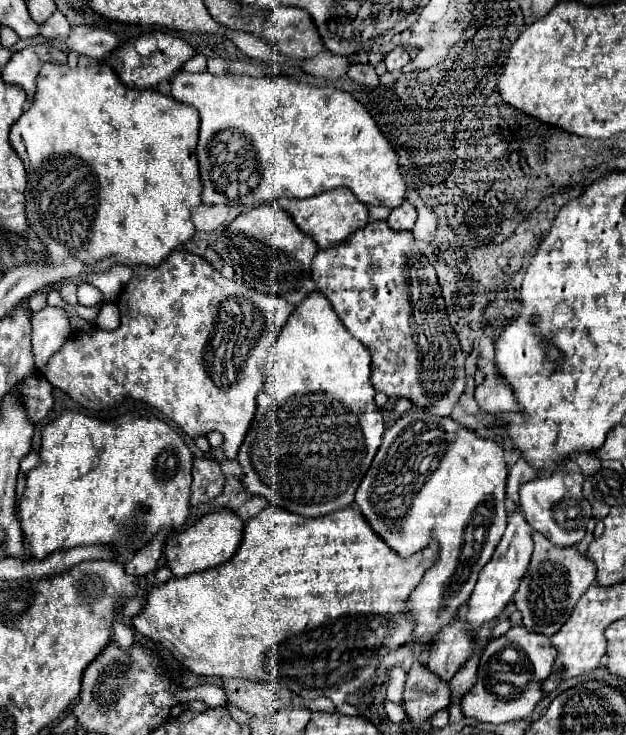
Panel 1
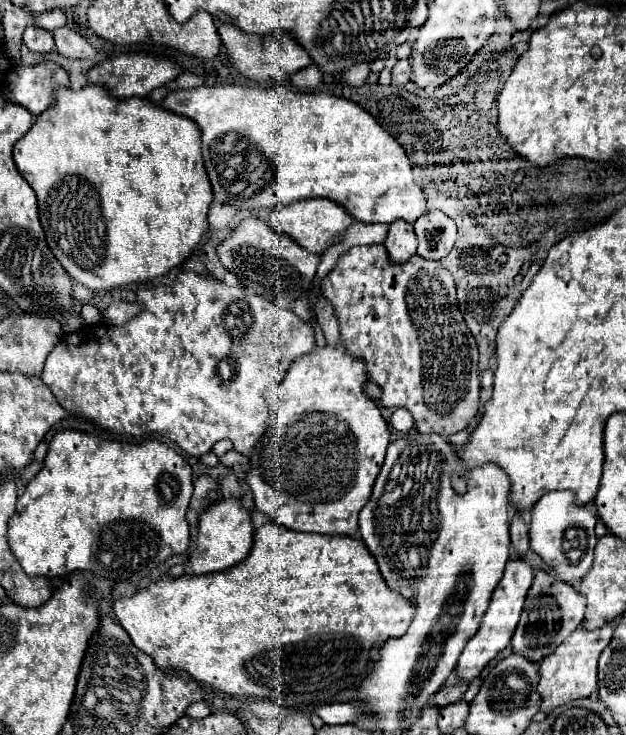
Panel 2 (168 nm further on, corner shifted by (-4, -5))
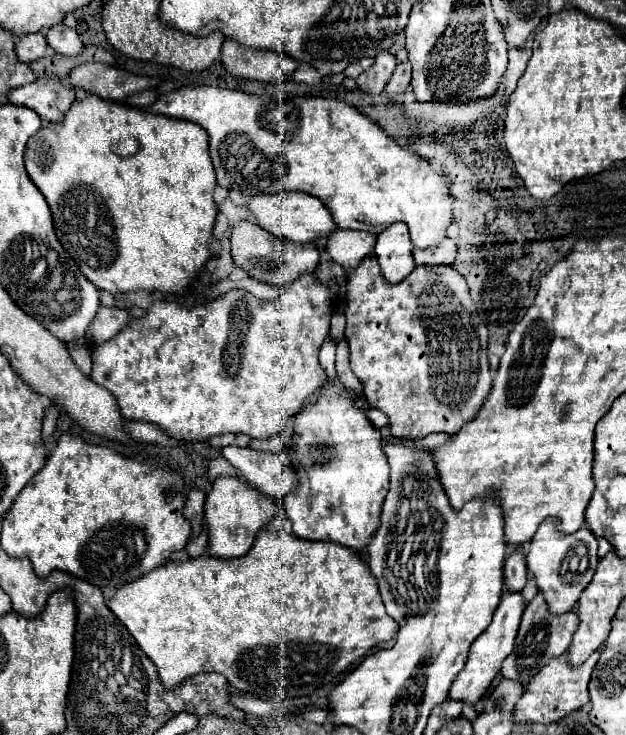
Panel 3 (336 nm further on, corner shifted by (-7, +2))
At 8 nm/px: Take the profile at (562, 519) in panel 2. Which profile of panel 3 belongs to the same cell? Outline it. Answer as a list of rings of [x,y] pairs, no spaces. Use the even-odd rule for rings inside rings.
[[[546,518],[546,520],[538,526],[534,538],[530,540],[530,548],[528,548],[528,554],[526,554],[528,572],[536,578],[536,584],[538,584],[538,588],[544,592],[546,602],[548,602],[548,606],[550,606],[550,610],[552,610],[554,614],[560,614],[560,612],[564,612],[564,610],[570,610],[570,608],[578,606],[580,594],[582,594],[584,586],[592,580],[592,576],[594,576],[594,572],[596,572],[596,564],[598,564],[598,554],[596,554],[596,550],[598,550],[598,540],[596,540],[596,536],[594,536],[588,528],[580,528],[580,530],[576,530],[574,534],[564,534],[564,532],[558,530],[558,526],[560,526],[560,522],[558,522],[556,518]],[[578,542],[582,542],[582,544],[588,546],[590,566],[588,566],[588,570],[586,570],[584,574],[580,574],[580,582],[578,582],[578,584],[568,584],[568,582],[562,578],[562,574],[560,574],[560,564],[562,564],[562,560],[566,558],[568,550],[574,548]]]

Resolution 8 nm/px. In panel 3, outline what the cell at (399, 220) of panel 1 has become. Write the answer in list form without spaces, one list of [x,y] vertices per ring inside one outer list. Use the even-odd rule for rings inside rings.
[[[394,222],[378,234],[374,254],[378,256],[382,274],[388,282],[400,282],[414,270],[412,248],[410,232],[404,222]]]

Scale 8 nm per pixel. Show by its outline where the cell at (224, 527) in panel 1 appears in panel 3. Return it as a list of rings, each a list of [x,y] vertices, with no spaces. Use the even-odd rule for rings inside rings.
[[[216,478],[212,484],[210,494],[206,496],[204,506],[204,520],[208,526],[208,556],[214,558],[238,558],[244,556],[252,544],[254,536],[260,528],[264,528],[270,518],[274,518],[280,512],[280,500],[268,498],[260,494],[256,488],[246,486],[238,478]]]

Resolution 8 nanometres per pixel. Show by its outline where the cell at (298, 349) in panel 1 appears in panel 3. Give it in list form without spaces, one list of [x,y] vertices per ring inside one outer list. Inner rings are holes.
[[[326,376],[324,384],[320,384],[316,390],[316,402],[304,406],[292,418],[292,422],[294,434],[290,438],[290,446],[286,446],[284,452],[292,462],[298,484],[282,498],[282,506],[294,526],[294,534],[306,540],[330,540],[358,552],[364,550],[372,530],[376,530],[380,522],[380,506],[384,502],[384,494],[388,492],[388,460],[382,450],[384,440],[380,428],[376,428],[368,420],[366,410],[350,398],[350,390],[340,384],[338,376]]]

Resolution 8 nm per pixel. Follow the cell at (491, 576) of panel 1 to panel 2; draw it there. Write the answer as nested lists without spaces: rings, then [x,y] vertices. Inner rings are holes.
[[[511,559],[507,563],[507,567],[505,567],[501,583],[493,591],[489,609],[483,615],[483,623],[481,623],[479,631],[475,633],[475,637],[471,637],[471,641],[465,645],[465,649],[463,649],[461,657],[459,657],[457,681],[465,681],[465,685],[469,685],[509,645],[509,641],[511,641],[511,637],[515,633],[519,615],[523,611],[523,603],[525,603],[525,597],[527,597],[527,591],[531,587],[531,583],[533,583],[533,569],[527,563],[527,559]]]

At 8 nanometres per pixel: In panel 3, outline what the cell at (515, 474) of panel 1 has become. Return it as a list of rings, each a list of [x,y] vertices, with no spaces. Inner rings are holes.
[[[516,548],[516,552],[510,552],[510,556],[506,558],[506,564],[504,564],[504,572],[506,572],[504,584],[508,590],[524,588],[528,570],[526,570],[526,554],[522,548]]]

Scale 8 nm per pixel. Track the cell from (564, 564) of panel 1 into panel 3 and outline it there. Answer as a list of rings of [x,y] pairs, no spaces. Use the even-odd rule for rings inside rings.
[[[538,592],[536,598],[524,610],[520,630],[516,636],[516,646],[514,646],[514,652],[502,664],[502,676],[512,678],[512,680],[520,680],[526,684],[526,672],[540,670],[552,656],[560,656],[568,650],[572,636],[578,630],[578,624],[580,624],[580,618],[578,618],[576,608],[572,608],[564,614],[552,614],[548,610],[544,594]]]

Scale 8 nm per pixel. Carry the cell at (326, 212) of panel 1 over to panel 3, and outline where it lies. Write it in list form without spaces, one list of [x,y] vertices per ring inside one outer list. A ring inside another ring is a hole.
[[[280,192],[280,194],[260,194],[252,196],[248,200],[250,212],[256,216],[256,222],[272,232],[278,238],[296,242],[296,244],[308,244],[316,242],[322,236],[328,236],[330,232],[336,230],[336,222],[328,208],[312,194],[304,192]]]

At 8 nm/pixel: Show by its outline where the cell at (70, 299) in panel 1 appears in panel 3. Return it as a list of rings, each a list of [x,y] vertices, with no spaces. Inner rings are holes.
[[[100,306],[96,312],[96,318],[92,320],[90,328],[86,330],[86,340],[90,344],[100,344],[106,342],[108,338],[112,338],[122,326],[126,326],[126,322],[130,320],[130,314],[122,308],[108,308],[108,306]]]

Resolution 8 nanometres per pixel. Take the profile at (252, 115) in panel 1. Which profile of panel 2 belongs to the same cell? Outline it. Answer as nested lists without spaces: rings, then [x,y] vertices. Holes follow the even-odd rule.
[[[213,85],[213,87],[197,87],[197,89],[189,89],[189,91],[169,91],[165,95],[165,99],[161,101],[161,107],[165,111],[189,117],[199,125],[199,129],[203,133],[205,169],[207,169],[209,181],[213,185],[213,195],[219,203],[235,205],[239,209],[271,209],[271,207],[289,205],[289,203],[301,201],[301,199],[325,197],[325,199],[331,199],[331,201],[339,203],[341,207],[345,207],[347,213],[359,223],[393,223],[397,219],[415,223],[417,217],[423,217],[429,211],[425,193],[413,179],[411,163],[409,163],[405,149],[365,109],[361,109],[357,103],[353,103],[349,99],[341,99],[341,97],[327,95],[327,93],[291,93],[285,87],[261,89],[261,87],[241,87],[241,85]]]

